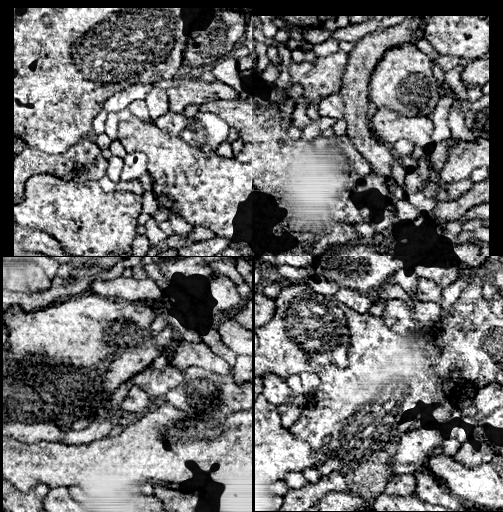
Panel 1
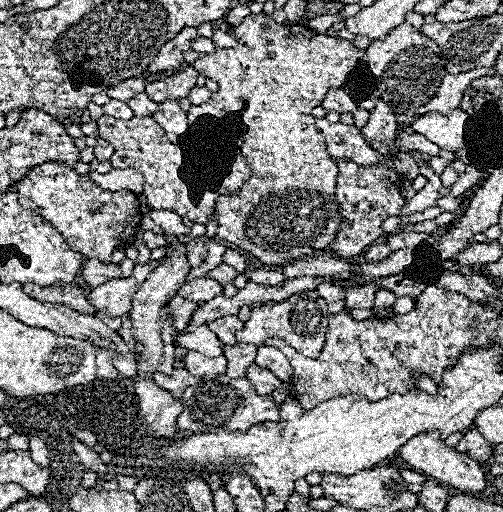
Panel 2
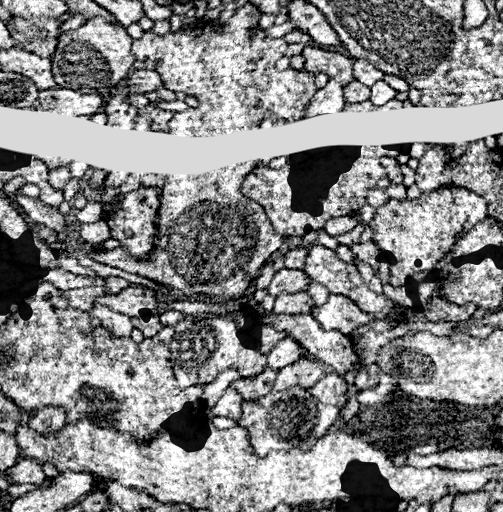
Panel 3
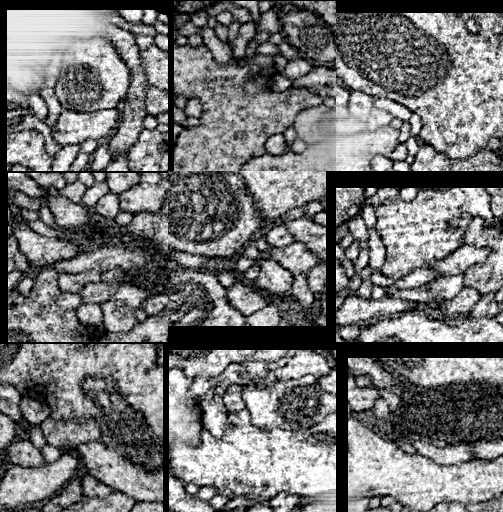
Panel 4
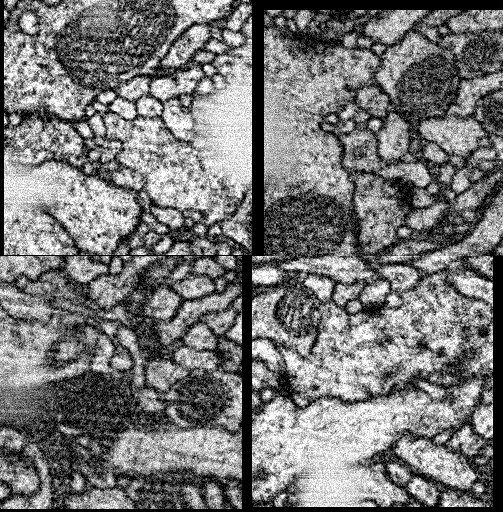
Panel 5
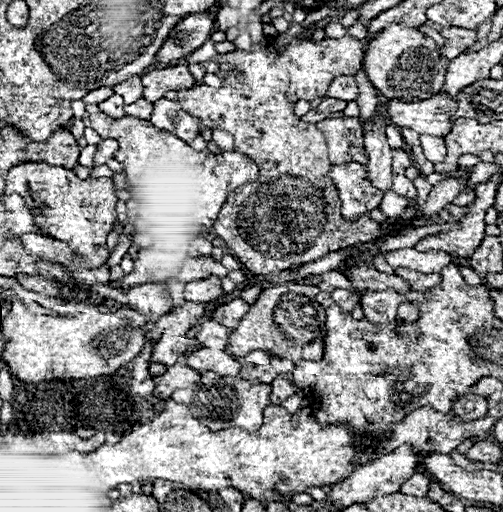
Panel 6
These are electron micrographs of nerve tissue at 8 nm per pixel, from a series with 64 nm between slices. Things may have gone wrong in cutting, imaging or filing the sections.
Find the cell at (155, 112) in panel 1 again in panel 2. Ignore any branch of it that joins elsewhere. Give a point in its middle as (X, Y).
(125, 91)

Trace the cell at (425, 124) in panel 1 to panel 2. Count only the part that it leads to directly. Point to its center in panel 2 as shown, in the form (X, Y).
(452, 132)

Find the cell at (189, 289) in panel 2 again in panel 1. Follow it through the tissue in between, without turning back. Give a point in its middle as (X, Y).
(222, 295)

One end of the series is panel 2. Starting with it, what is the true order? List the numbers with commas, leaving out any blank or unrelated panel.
2, 5, 3, 6, 4, 1

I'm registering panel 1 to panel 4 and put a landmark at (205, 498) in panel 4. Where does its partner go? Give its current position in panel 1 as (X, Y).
(301, 489)

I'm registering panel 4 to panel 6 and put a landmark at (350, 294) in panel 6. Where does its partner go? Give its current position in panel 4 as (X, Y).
(150, 299)

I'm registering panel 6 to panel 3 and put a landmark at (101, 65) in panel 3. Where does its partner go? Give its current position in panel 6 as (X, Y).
(391, 70)

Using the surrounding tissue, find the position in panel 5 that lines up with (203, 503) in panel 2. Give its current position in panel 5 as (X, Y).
(193, 499)

